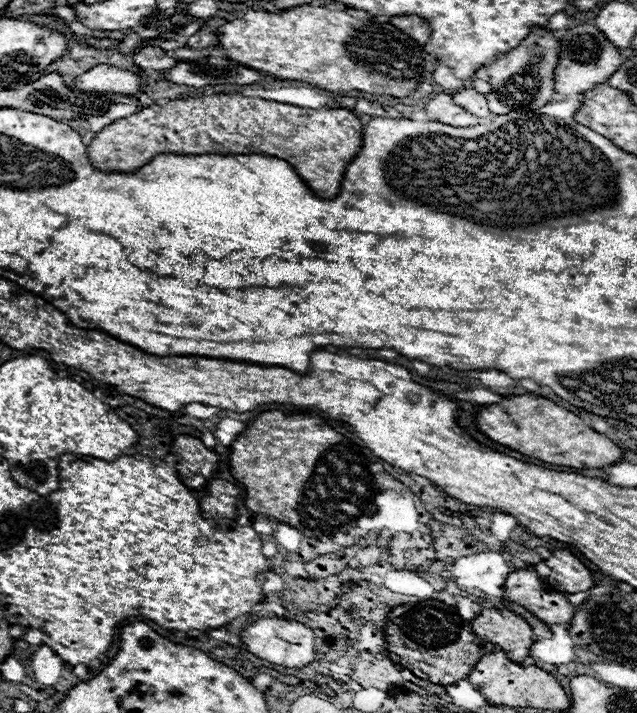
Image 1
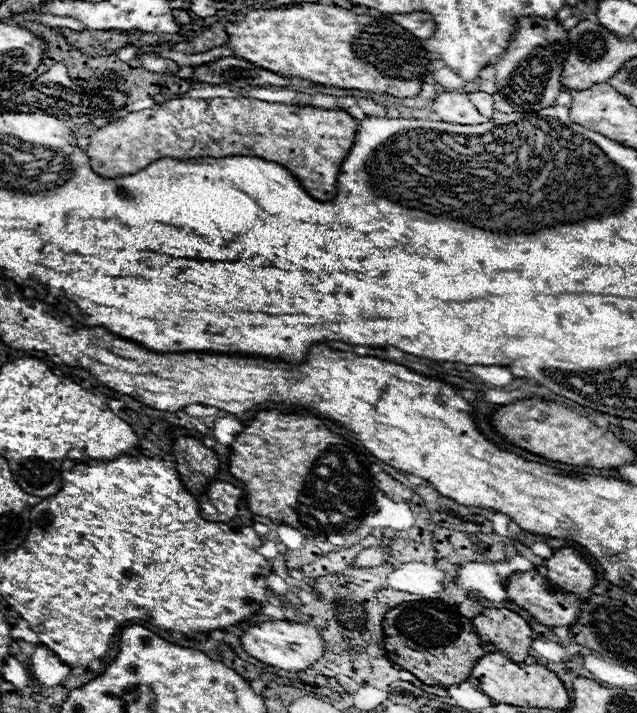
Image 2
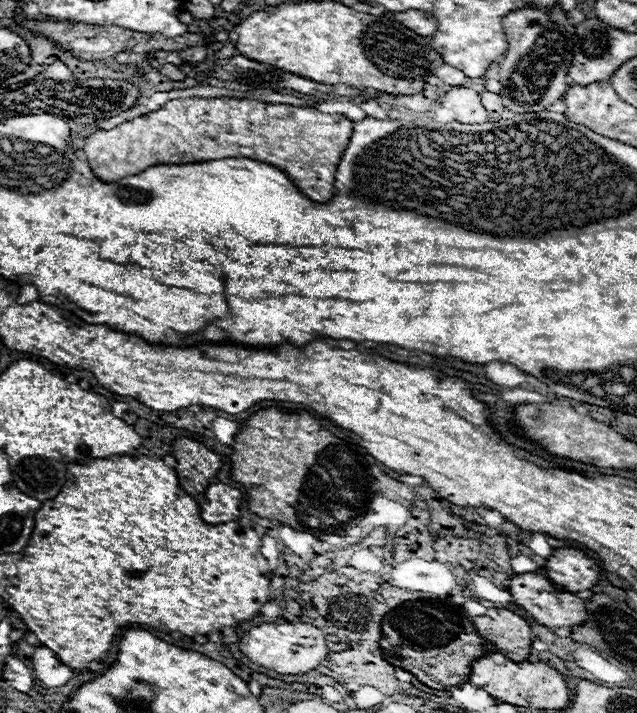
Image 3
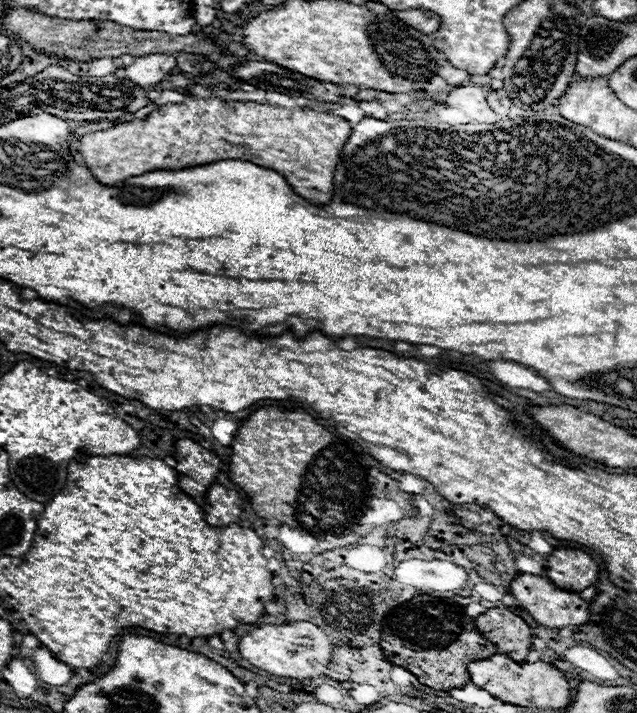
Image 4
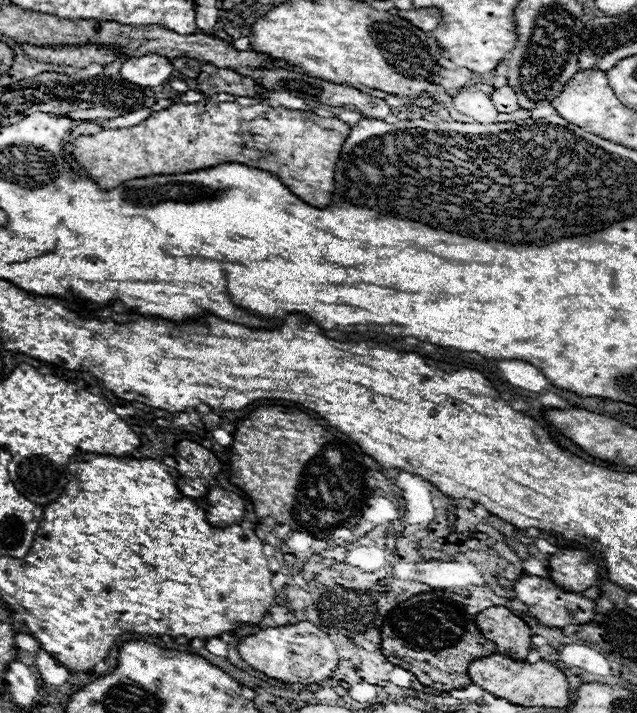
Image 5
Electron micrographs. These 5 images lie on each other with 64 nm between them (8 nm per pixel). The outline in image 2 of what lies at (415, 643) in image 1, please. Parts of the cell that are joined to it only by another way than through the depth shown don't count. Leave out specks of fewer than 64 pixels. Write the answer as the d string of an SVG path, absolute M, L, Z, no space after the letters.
M404 602L386 612L384 648L390 662L412 672L420 682L440 684L442 688L466 682L478 658L494 652L494 646L484 644L474 630L452 624L448 614L424 602Z

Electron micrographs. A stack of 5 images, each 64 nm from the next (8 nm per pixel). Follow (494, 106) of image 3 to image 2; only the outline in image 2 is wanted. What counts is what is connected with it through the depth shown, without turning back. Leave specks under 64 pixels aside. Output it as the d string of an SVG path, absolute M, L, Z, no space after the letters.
M468 92L466 94L470 98L470 102L478 108L478 112L486 118L490 118L494 114L494 106L492 106L492 94L486 92Z

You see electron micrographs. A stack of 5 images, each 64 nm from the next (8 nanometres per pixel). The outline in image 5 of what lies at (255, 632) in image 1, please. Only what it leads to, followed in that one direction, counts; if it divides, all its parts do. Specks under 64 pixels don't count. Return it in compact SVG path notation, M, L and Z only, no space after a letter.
M310 622L258 630L256 634L250 634L240 640L238 654L252 668L264 672L270 678L282 682L300 682L300 684L314 684L330 678L330 674L338 664L338 652L330 636Z

